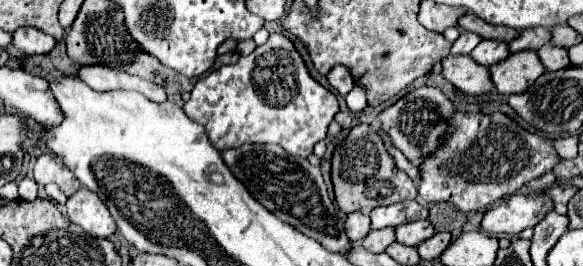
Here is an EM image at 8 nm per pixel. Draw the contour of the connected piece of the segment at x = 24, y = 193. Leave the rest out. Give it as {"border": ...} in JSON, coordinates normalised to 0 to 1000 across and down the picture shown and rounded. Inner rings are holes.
{"border":[[[50,669],[38,673],[31,692],[33,748],[58,756],[65,737],[65,699],[62,684]]]}

